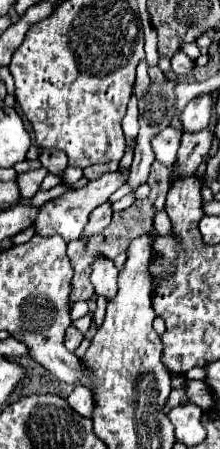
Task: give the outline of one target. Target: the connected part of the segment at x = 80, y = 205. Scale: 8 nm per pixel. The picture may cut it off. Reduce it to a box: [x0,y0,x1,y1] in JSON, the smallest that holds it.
[34,170,130,242]

